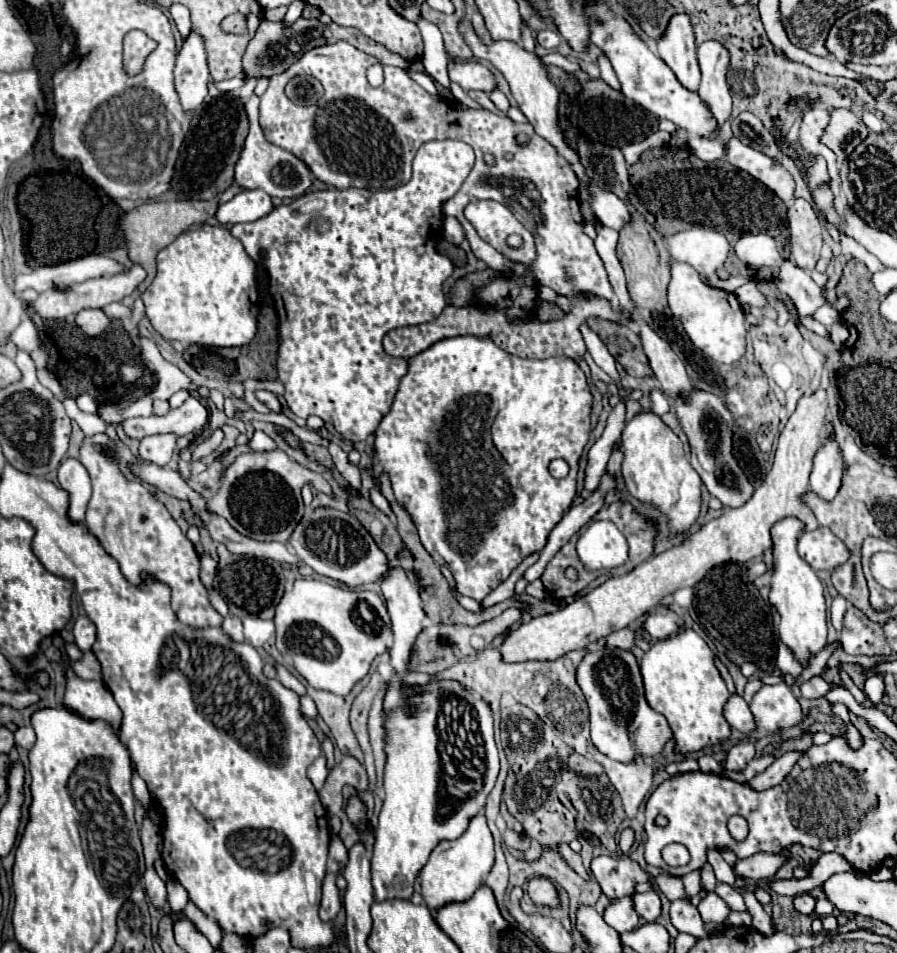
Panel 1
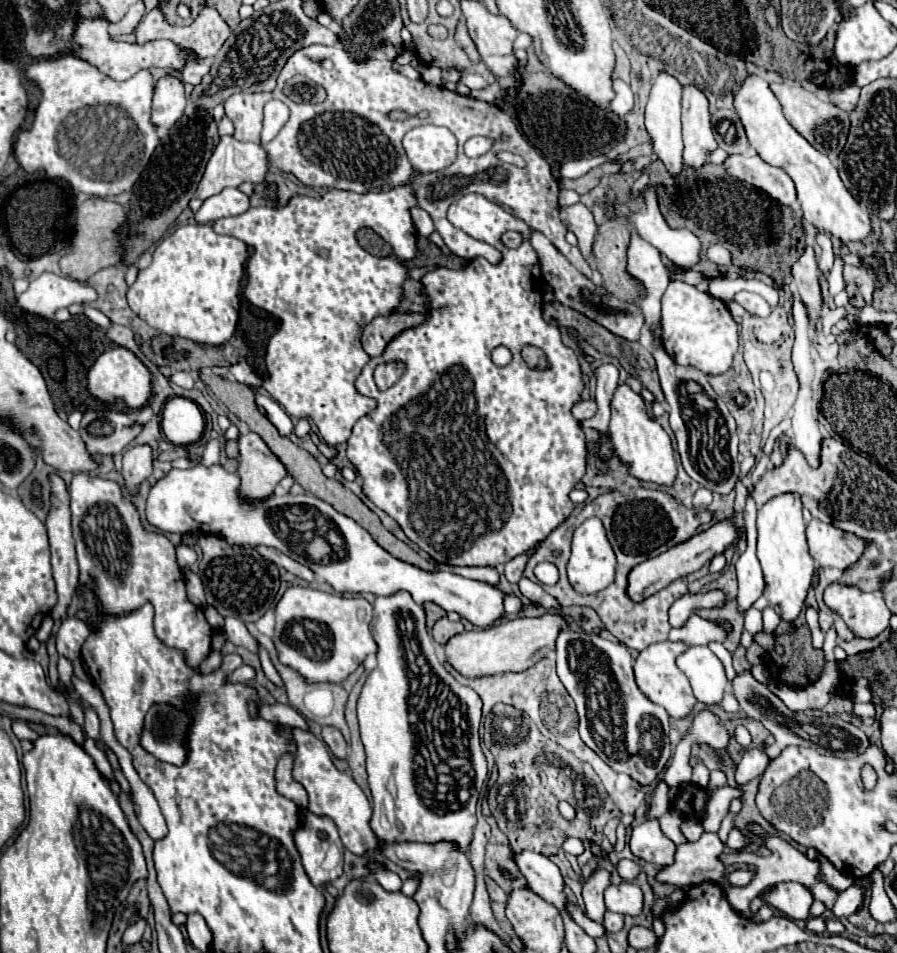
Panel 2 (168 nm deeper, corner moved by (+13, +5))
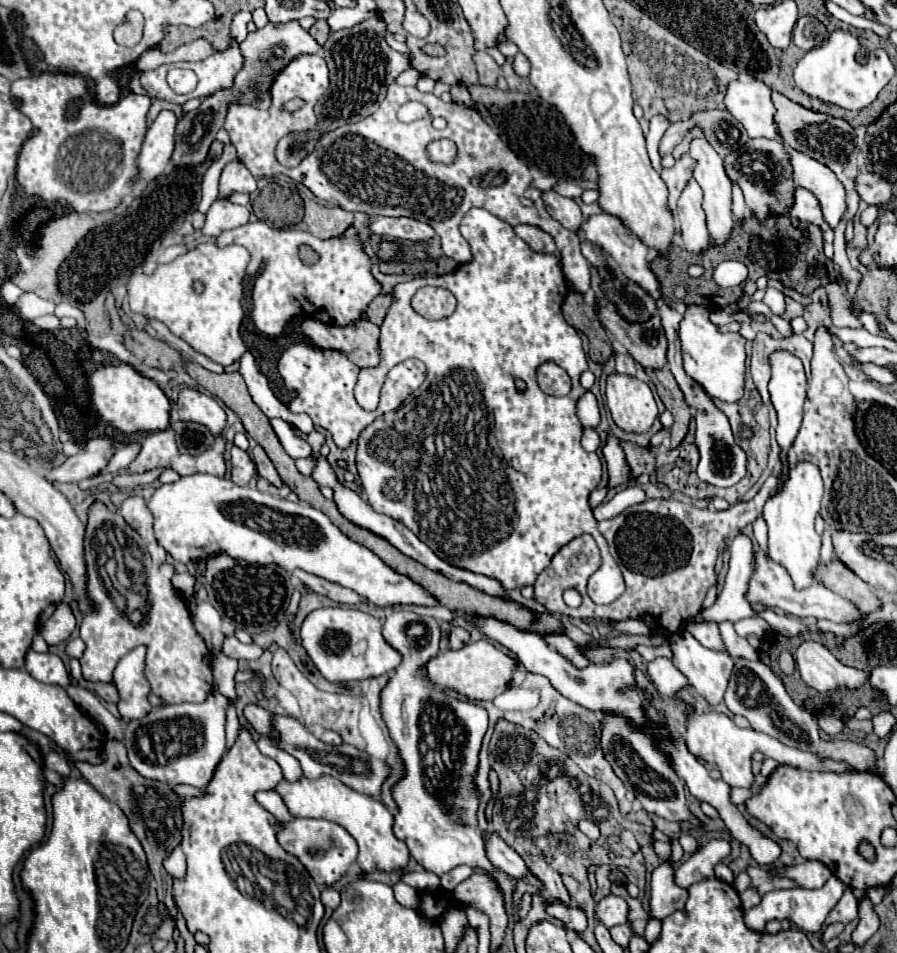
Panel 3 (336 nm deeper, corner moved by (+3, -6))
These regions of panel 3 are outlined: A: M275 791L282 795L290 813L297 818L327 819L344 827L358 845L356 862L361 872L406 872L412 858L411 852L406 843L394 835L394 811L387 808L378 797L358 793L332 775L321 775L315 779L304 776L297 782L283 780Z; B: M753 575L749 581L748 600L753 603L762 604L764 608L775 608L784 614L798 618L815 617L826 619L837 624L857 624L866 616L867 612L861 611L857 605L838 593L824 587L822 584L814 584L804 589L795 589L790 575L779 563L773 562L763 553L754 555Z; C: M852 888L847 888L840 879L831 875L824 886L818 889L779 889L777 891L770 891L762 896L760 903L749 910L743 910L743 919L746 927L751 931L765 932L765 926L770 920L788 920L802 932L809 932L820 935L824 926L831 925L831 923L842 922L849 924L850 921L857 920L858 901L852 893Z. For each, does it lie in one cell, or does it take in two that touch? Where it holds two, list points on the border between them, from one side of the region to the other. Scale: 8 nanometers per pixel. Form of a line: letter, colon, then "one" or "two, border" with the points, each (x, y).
A: one
B: one
C: two, border (846, 887), (835, 905), (827, 913), (824, 919), (825, 925)

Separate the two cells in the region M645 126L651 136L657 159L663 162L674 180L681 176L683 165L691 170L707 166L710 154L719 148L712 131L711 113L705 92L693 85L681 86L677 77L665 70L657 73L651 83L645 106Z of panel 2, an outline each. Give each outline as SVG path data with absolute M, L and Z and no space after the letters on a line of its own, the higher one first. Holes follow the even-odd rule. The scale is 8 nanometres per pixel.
M659 72L651 83L648 101L645 106L645 126L651 136L651 144L657 159L663 162L666 170L674 180L679 179L685 165L683 151L684 143L681 134L681 100L683 86L678 83L673 74Z
M693 85L683 87L681 134L685 165L691 170L707 166L710 163L710 154L719 147L712 131L711 113L705 92Z

